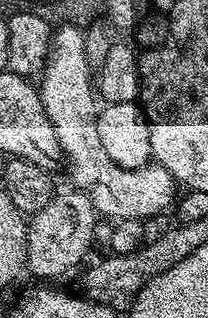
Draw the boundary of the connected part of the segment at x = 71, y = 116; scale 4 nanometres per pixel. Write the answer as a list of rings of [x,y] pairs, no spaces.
[[[59,26],[54,31],[53,50],[50,52],[50,58],[46,61],[46,68],[40,72],[42,104],[46,110],[46,115],[54,122],[56,137],[62,146],[63,156],[68,160],[68,163],[70,159],[70,167],[74,170],[73,186],[79,191],[86,192],[92,201],[94,210],[98,212],[99,216],[110,221],[120,219],[145,220],[152,218],[153,215],[169,212],[176,199],[176,194],[174,195],[176,184],[172,173],[168,173],[168,169],[157,165],[147,165],[140,169],[124,169],[120,165],[116,165],[116,161],[112,161],[112,157],[108,157],[108,153],[104,153],[104,149],[100,145],[96,122],[100,107],[96,102],[96,87],[92,82],[90,59],[86,56],[86,39],[82,35],[85,34],[81,27]]]

